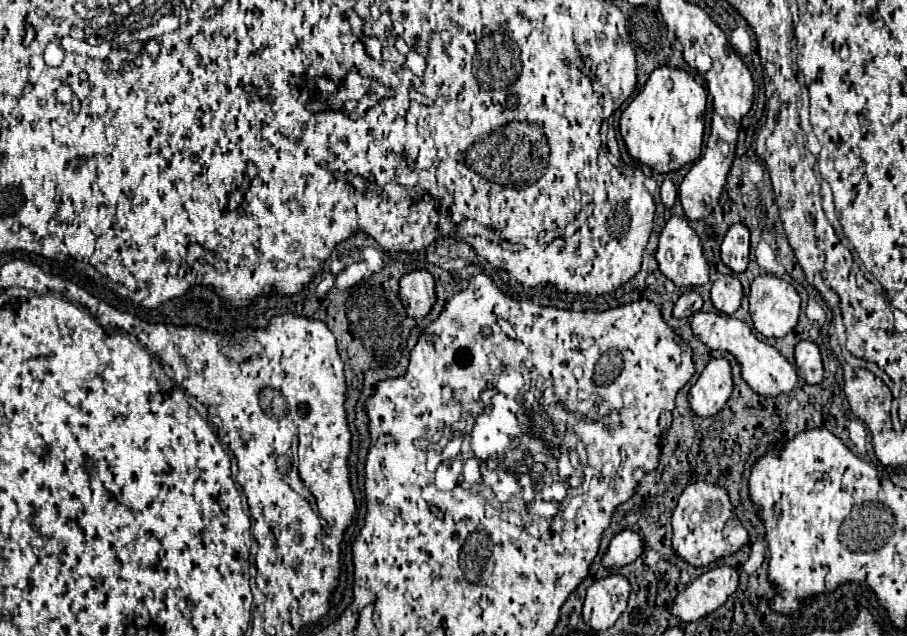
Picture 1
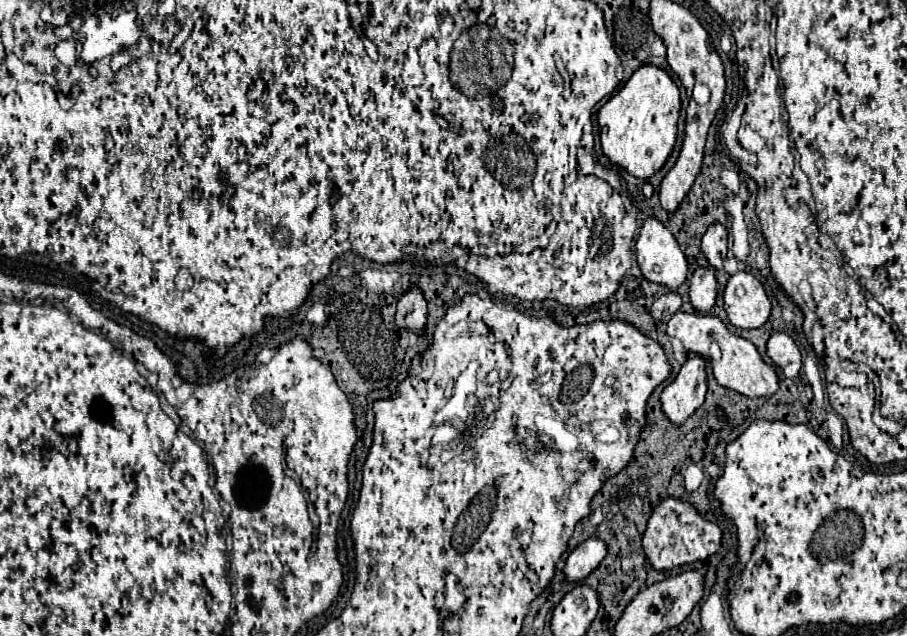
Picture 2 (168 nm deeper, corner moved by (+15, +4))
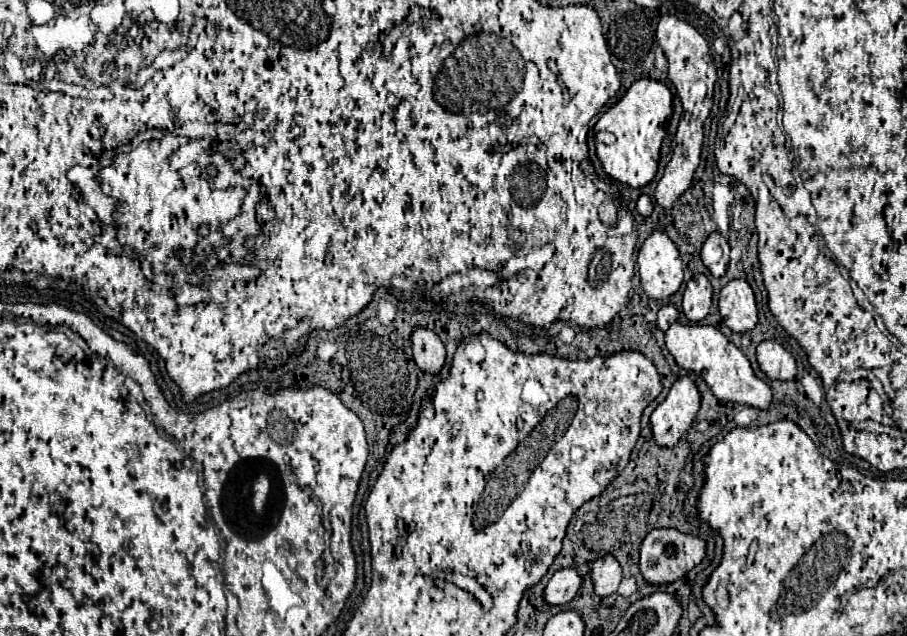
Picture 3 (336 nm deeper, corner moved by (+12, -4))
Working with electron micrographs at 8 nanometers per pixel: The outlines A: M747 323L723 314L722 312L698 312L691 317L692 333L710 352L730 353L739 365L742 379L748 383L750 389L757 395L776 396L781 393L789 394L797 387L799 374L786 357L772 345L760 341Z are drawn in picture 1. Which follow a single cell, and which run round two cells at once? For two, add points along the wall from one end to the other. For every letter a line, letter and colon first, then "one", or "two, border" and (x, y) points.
A: one

